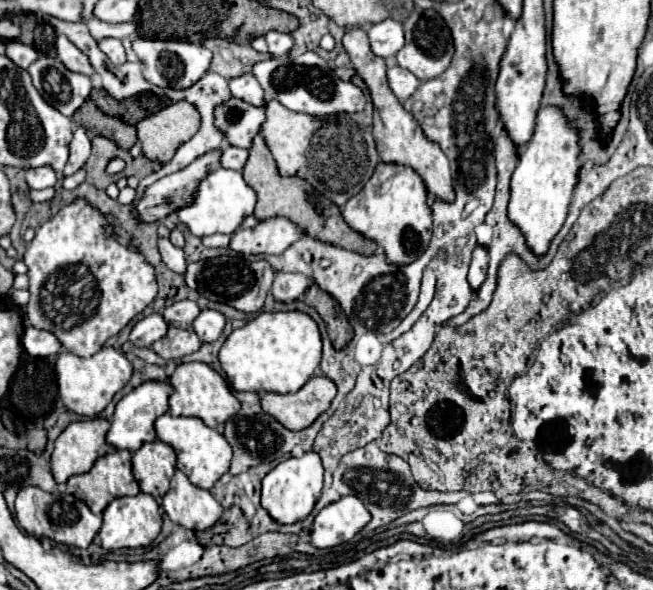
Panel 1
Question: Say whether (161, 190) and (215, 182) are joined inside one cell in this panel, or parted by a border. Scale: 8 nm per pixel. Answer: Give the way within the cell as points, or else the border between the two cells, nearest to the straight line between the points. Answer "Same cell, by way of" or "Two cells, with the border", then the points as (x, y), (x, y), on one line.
Two cells, with the border (177, 213), (183, 208), (191, 207), (193, 196), (196, 194), (200, 183), (221, 166)

